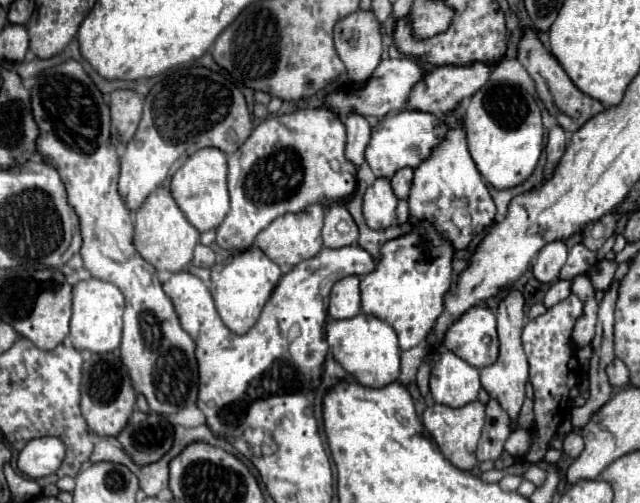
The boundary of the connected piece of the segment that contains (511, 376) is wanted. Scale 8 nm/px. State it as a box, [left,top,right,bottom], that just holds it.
[480,291,528,427]

